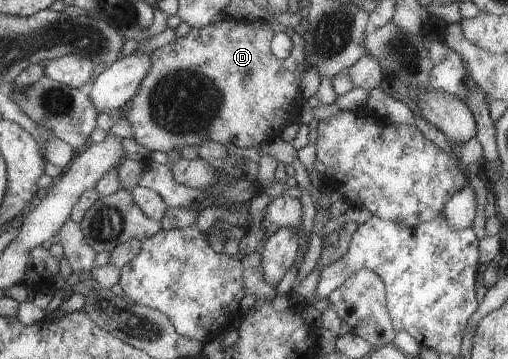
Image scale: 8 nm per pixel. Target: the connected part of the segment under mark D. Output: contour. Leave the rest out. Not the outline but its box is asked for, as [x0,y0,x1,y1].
[121,18,309,152]

